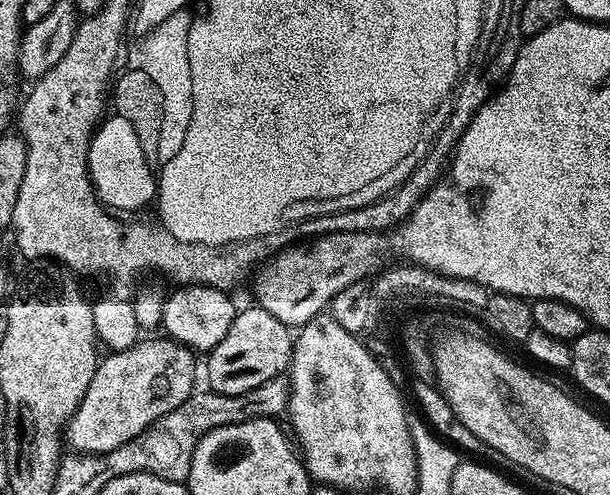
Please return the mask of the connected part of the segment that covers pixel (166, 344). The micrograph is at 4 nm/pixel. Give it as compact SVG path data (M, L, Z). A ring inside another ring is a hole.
M170 338L140 339L132 348L100 359L85 398L67 421L65 444L79 454L98 454L125 446L157 418L177 410L196 391L196 353Z

